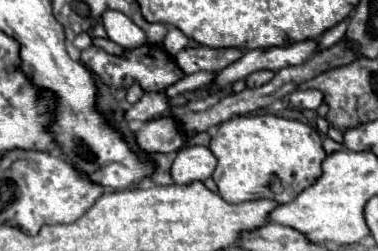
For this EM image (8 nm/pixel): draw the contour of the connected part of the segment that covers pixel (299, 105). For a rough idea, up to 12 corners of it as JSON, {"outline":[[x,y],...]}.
{"outline":[[296,90],[290,104],[296,110],[316,110],[320,90]]}

